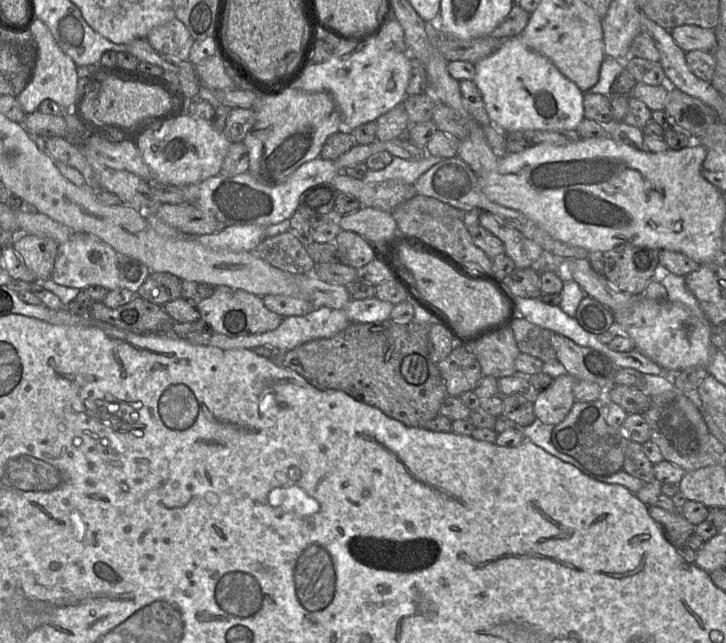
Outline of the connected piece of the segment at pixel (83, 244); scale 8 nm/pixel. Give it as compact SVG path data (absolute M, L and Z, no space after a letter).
M75 233L59 244L50 279L55 283L80 290L91 285L103 286L109 291L121 288L117 266L117 253L99 237L88 233Z

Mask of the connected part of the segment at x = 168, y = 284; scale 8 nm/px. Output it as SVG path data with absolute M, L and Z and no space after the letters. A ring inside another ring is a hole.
M153 272L136 294L152 303L164 305L181 297L182 280L169 272Z

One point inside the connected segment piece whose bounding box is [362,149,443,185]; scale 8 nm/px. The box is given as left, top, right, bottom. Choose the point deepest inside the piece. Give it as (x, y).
(409, 171)

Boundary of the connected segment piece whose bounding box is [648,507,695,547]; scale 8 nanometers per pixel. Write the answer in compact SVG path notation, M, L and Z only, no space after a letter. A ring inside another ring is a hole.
M649 507L648 512L662 529L666 539L675 547L687 544L694 533L695 526L680 511L669 512L660 507Z

